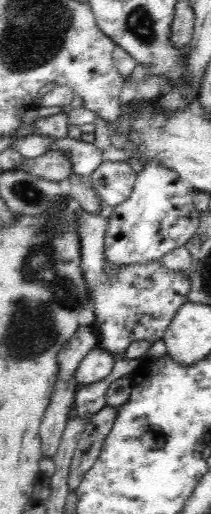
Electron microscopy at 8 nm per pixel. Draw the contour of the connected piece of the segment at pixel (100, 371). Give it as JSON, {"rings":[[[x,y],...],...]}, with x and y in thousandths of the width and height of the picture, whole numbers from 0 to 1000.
{"rings":[[[469,675],[445,677],[379,704],[346,737],[393,751],[469,741],[517,730],[545,702],[545,695],[521,687]]]}

